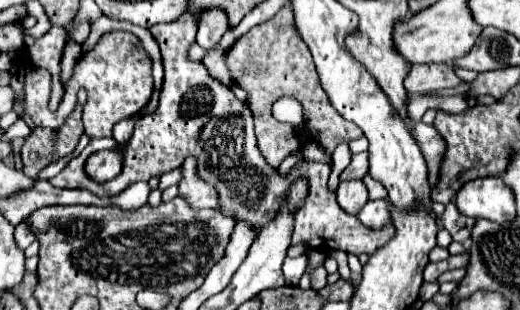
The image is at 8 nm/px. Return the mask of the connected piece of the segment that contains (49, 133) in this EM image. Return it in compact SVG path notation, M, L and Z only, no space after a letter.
M86 90L78 92L78 104L76 110L68 116L62 128L50 130L50 128L36 128L22 146L22 162L24 162L24 174L30 178L38 178L40 170L48 164L72 154L76 150L76 144L80 136L84 134L82 126L82 108L86 102Z

